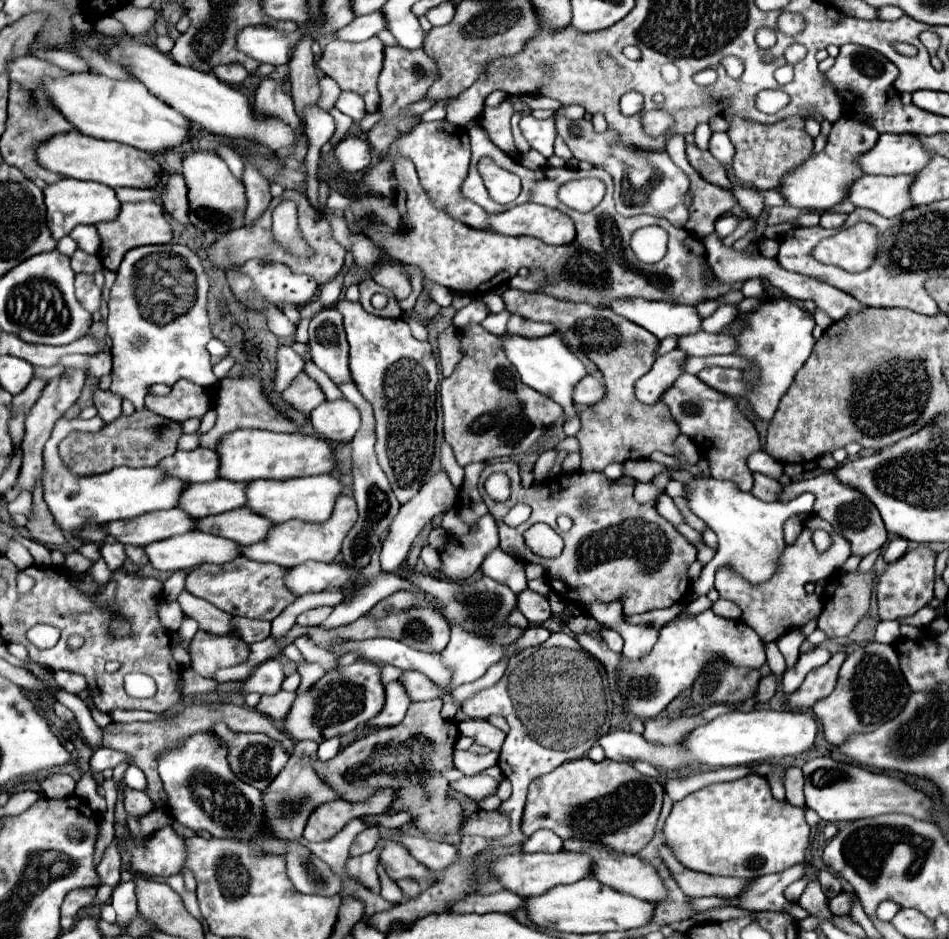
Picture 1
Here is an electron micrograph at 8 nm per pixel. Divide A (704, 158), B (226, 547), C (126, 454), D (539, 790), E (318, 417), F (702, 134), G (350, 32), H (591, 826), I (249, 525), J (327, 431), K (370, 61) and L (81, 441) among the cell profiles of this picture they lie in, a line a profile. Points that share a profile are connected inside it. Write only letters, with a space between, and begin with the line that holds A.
A
B
C L
D H
E J
F
G
I
K

